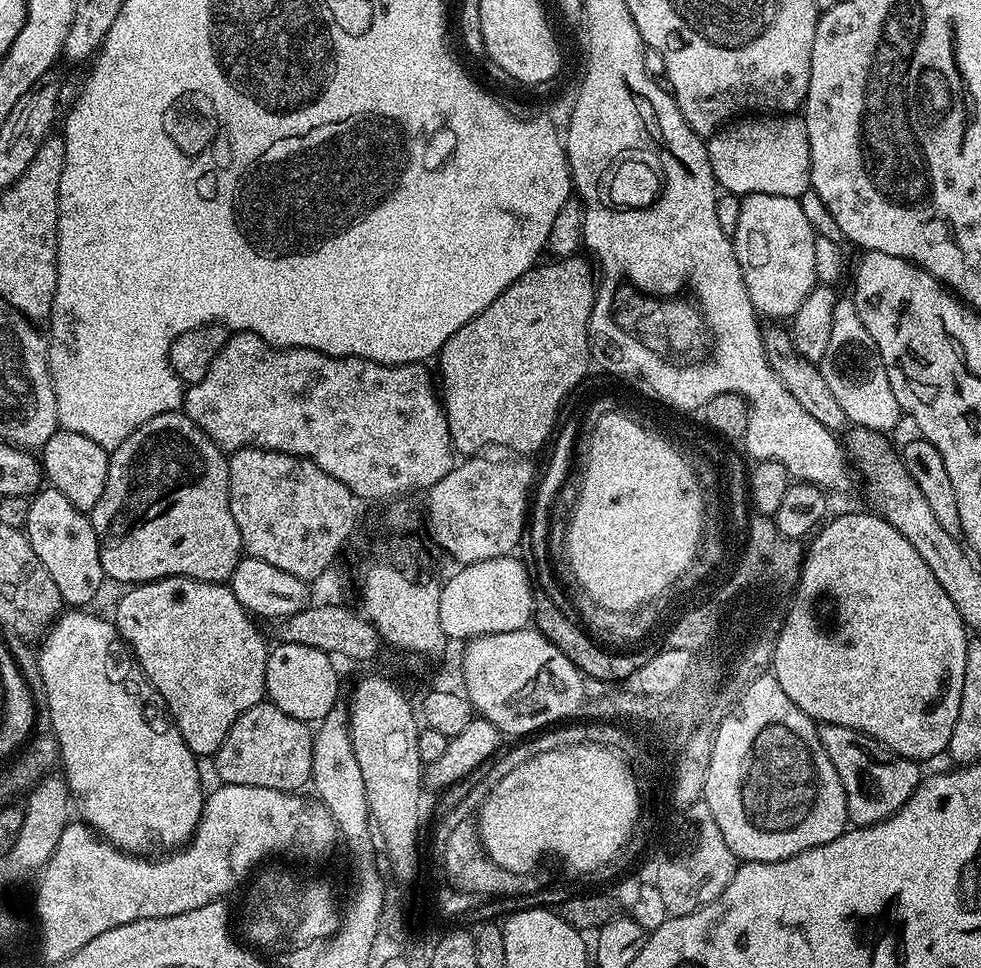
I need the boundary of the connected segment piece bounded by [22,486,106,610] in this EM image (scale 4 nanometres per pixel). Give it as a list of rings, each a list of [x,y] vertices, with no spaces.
[[[44,486],[30,499],[30,514],[22,531],[30,546],[34,546],[34,554],[38,554],[42,566],[50,570],[50,578],[54,578],[54,586],[58,586],[61,601],[76,610],[91,605],[88,603],[106,584],[106,577],[89,513],[78,510],[78,506],[68,501],[66,494],[57,488]]]

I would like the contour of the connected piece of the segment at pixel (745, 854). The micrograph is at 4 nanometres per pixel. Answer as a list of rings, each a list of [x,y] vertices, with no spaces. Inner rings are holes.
[[[763,674],[747,685],[730,714],[722,719],[714,738],[709,770],[706,771],[703,807],[718,822],[726,846],[740,862],[778,862],[802,850],[834,842],[849,827],[846,790],[834,770],[834,762],[818,742],[817,721],[808,716],[778,686],[778,678]]]

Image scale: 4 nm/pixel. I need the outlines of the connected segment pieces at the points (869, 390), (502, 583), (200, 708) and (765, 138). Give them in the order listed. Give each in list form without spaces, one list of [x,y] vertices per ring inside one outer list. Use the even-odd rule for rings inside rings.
[[[838,302],[834,306],[830,343],[818,367],[838,406],[842,406],[842,414],[846,414],[849,425],[888,434],[902,420],[898,398],[894,398],[894,390],[890,390],[890,378],[886,378],[886,366],[882,366],[874,338],[870,338],[870,330],[862,326],[862,318],[858,318],[858,310],[852,303]]]
[[[515,555],[499,556],[486,562],[466,564],[457,567],[457,572],[448,581],[443,581],[438,618],[442,618],[442,630],[449,641],[467,642],[475,636],[529,627],[534,584],[529,569],[527,572],[523,562],[516,559]]]
[[[168,576],[164,580],[137,584],[125,592],[128,593],[116,604],[117,632],[135,656],[144,678],[163,698],[188,749],[197,758],[215,757],[226,734],[230,734],[230,726],[266,696],[266,662],[270,648],[264,645],[264,636],[256,629],[257,621],[240,605],[238,598],[234,598],[227,583],[212,584],[209,580],[191,580],[188,576]]]
[[[764,114],[759,118],[740,118],[731,127],[725,126],[712,133],[706,143],[712,173],[724,192],[733,192],[741,198],[750,194],[800,198],[804,191],[809,191],[812,182],[810,138],[799,115]]]

